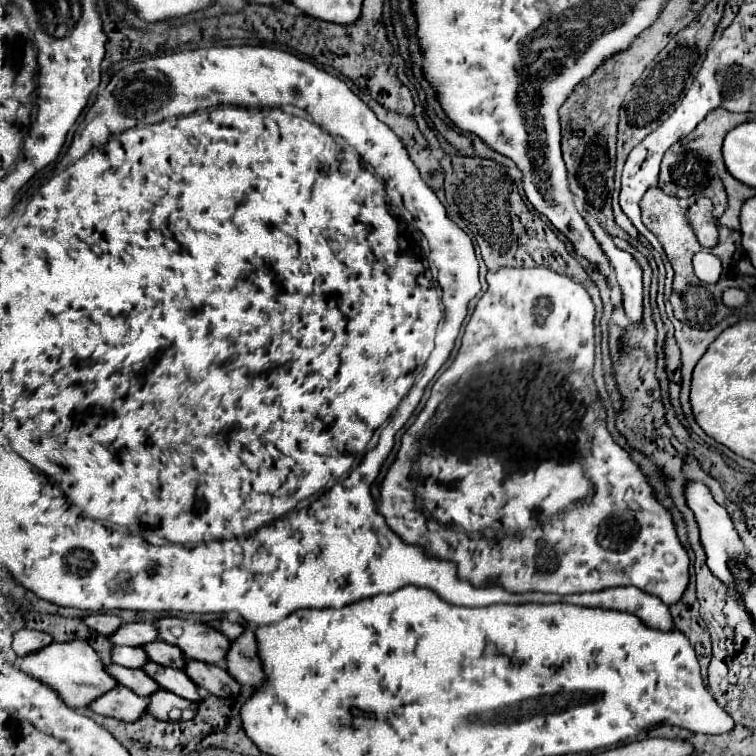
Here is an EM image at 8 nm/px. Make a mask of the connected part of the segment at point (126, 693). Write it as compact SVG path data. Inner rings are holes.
M115 686L113 690L105 692L103 696L95 698L89 704L89 708L95 714L111 716L111 718L125 720L125 722L139 718L145 712L145 706L147 706L147 698L141 698L123 686Z

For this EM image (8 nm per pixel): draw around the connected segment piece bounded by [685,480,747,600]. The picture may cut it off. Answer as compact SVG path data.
M687 480L687 482L685 482L685 500L687 500L687 506L693 510L695 520L697 520L697 524L699 524L701 542L703 542L705 552L707 552L707 566L711 568L711 572L713 572L719 580L727 582L729 592L739 600L739 596L735 594L735 590L731 590L731 574L727 574L727 554L735 554L735 552L739 554L739 550L743 550L743 554L747 554L747 550L743 548L743 542L741 542L739 534L735 532L733 522L731 522L727 510L725 510L721 504L715 502L711 490L709 490L705 484L693 482L693 480Z

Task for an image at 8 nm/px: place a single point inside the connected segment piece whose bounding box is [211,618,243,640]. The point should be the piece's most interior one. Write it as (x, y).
(232, 630)

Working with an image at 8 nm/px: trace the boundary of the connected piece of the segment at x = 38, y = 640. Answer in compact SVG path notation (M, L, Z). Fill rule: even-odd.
M21 628L19 632L13 634L13 650L17 652L17 656L25 656L29 654L31 650L41 650L43 646L51 644L53 638L45 632L37 632L37 630L27 630L27 628Z

